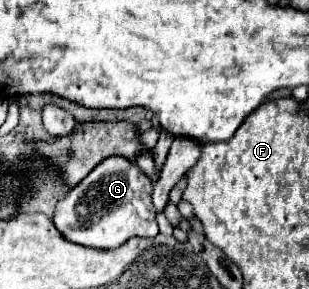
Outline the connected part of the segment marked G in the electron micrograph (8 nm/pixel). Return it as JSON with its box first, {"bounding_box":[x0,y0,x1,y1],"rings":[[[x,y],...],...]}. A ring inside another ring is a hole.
{"bounding_box":[52,157,158,249],"rings":[[[108,157],[56,203],[52,223],[64,239],[98,249],[116,249],[130,237],[154,237],[158,223],[152,205],[152,181],[134,161]]]}

